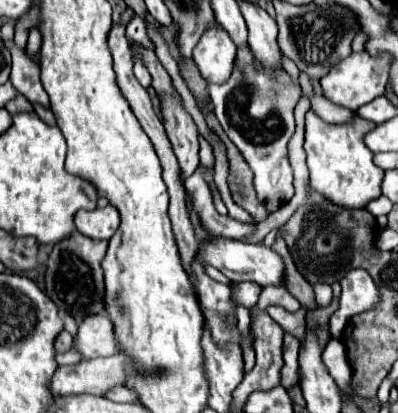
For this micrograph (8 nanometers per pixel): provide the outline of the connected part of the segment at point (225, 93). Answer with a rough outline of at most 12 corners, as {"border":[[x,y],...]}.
{"border":[[237,50],[207,88],[269,212],[293,196],[287,142],[299,88]]}

